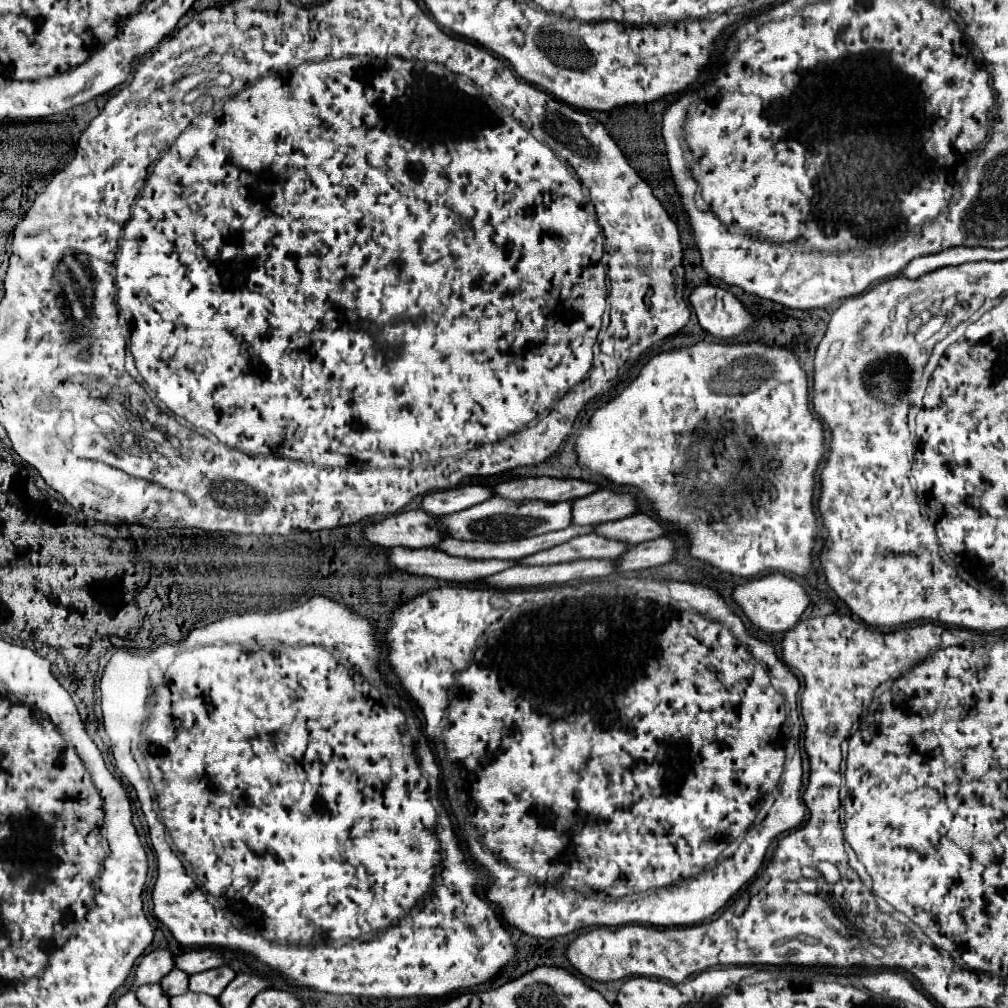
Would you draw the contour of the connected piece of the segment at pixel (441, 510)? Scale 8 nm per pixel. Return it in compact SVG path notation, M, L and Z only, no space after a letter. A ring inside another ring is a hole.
M469 484L461 488L427 494L421 506L425 512L431 512L433 516L441 516L441 514L445 516L445 512L459 512L473 504L481 504L481 500L489 500L489 498L493 498L493 488Z

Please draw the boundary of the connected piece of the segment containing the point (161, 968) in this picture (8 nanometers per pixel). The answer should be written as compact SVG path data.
M153 950L149 952L139 968L137 968L137 978L135 978L135 984L131 990L139 988L141 984L151 984L151 982L161 982L163 976L173 970L173 954L169 950Z

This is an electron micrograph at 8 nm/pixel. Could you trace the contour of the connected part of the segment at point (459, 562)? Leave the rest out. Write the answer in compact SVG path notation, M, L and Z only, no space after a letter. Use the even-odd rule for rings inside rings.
M391 548L389 560L403 572L409 574L417 574L417 576L433 576L433 578L441 578L453 584L473 584L479 580L485 580L497 572L503 572L507 568L517 566L517 560L469 560L469 558L461 558L461 556L449 556L447 552L435 550L435 548L419 548L419 550L411 550L411 548Z

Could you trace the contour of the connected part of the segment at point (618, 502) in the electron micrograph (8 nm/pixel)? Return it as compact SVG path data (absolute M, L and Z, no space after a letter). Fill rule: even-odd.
M597 490L573 502L573 524L603 524L635 514L639 508L631 494L613 490Z

